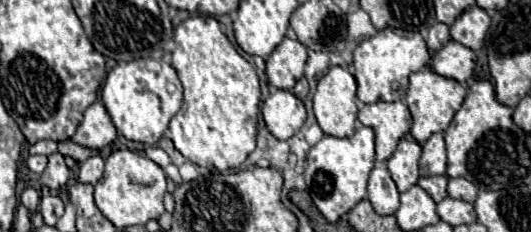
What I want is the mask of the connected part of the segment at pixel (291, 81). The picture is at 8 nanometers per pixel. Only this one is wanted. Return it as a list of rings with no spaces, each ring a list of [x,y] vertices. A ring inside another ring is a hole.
[[[285,37],[281,45],[267,57],[267,77],[277,89],[293,89],[303,77],[307,49],[297,39]]]

